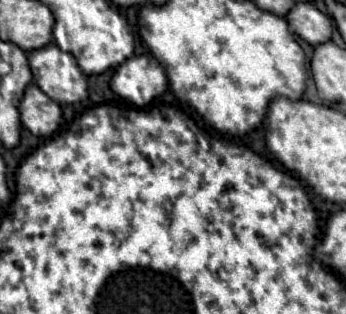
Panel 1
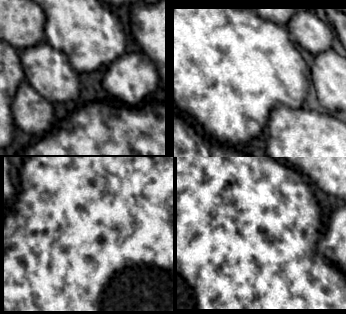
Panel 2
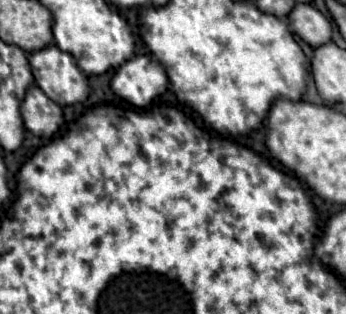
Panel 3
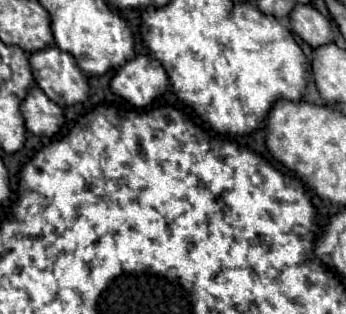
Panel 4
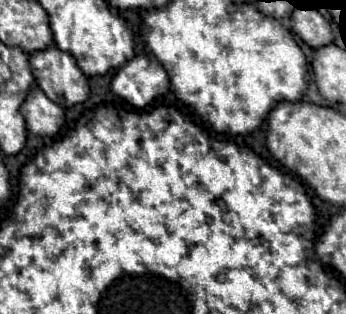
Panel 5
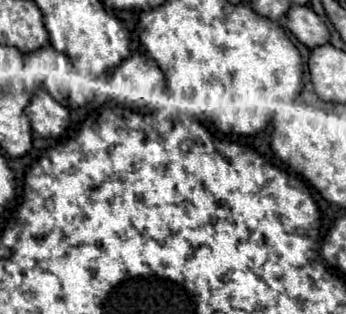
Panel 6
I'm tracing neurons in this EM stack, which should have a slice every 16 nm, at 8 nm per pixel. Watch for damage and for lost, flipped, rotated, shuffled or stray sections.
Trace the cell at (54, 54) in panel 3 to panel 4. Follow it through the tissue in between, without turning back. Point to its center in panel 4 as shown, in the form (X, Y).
(57, 74)

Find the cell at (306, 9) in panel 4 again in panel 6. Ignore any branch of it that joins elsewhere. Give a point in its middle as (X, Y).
(307, 27)

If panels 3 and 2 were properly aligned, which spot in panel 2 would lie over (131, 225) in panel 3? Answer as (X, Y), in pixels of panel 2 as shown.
(135, 221)

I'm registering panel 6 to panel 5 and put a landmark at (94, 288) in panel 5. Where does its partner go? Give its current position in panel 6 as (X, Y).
(99, 289)

